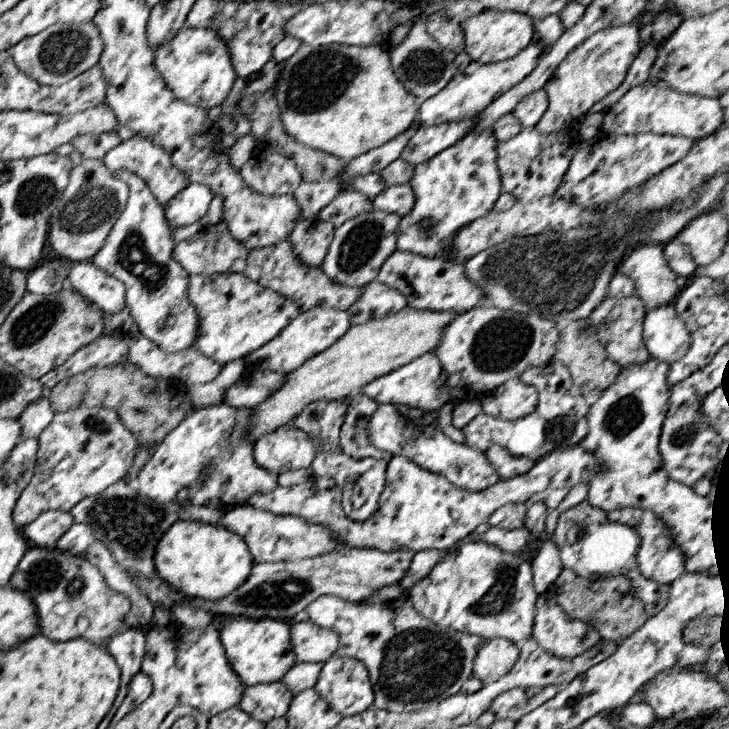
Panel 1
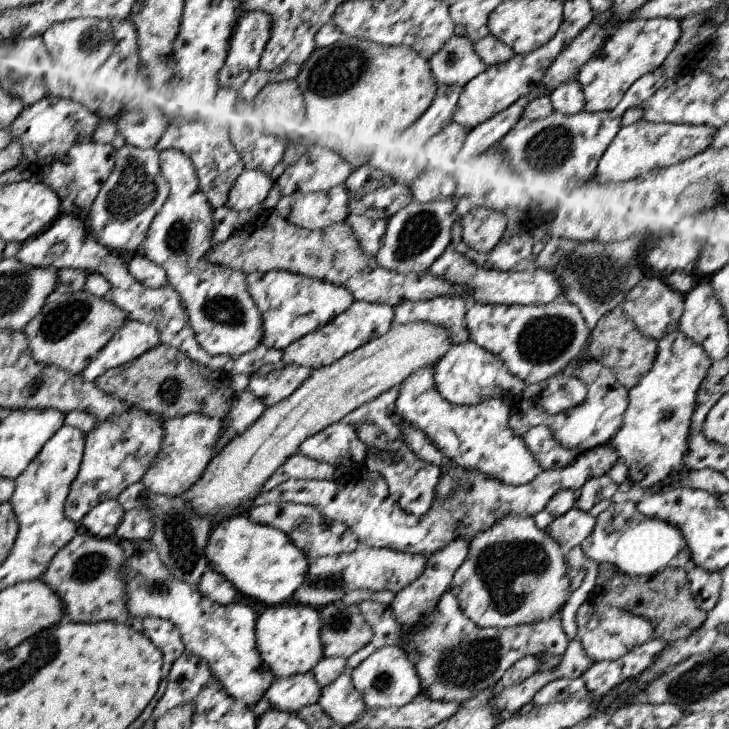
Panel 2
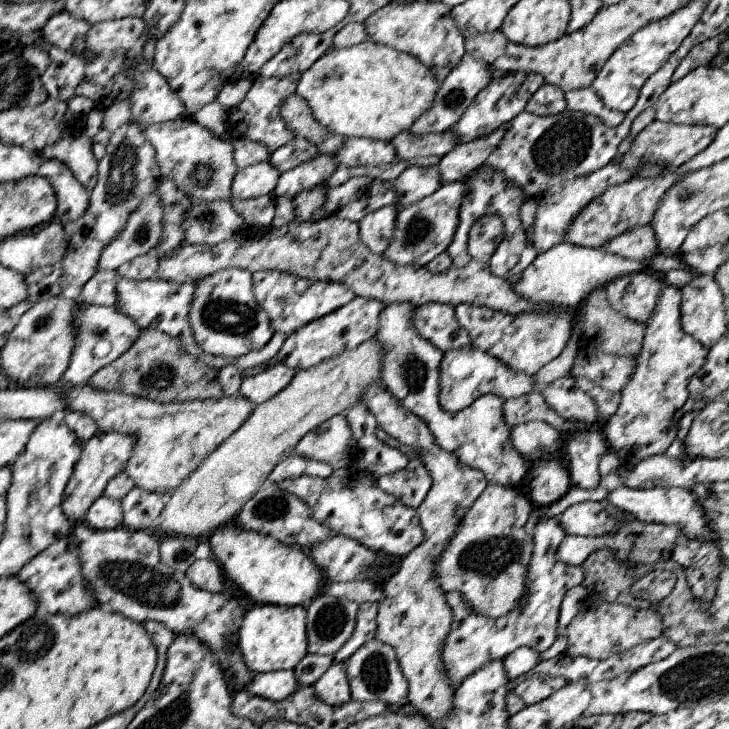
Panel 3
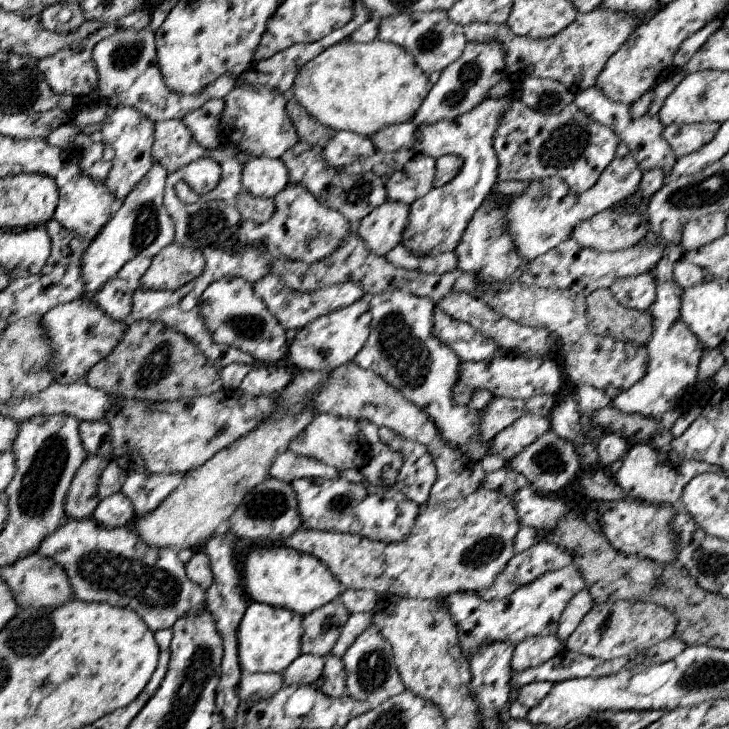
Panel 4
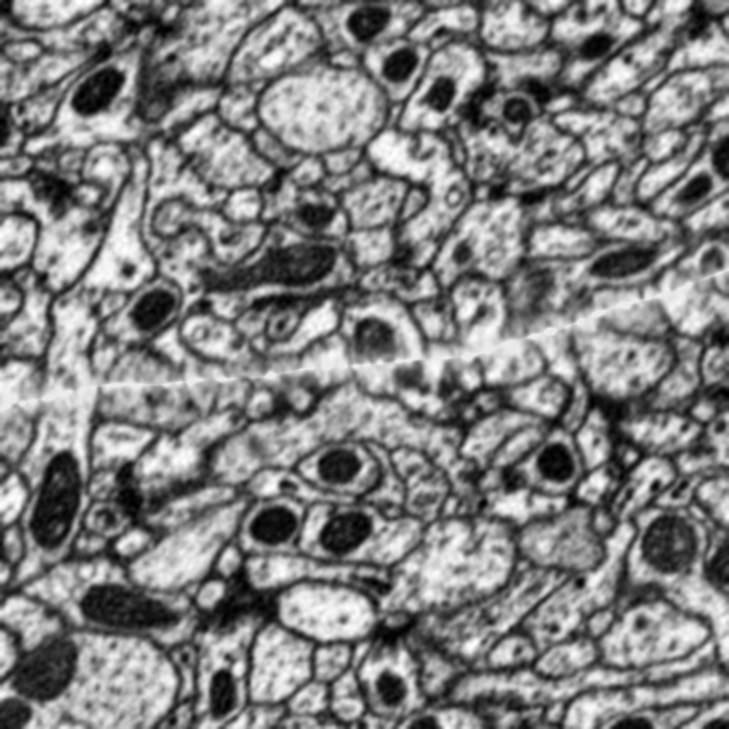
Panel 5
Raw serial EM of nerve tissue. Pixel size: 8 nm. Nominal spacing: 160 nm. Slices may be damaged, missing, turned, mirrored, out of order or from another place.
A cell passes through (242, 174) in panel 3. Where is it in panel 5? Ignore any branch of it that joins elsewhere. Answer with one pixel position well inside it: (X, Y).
(243, 205)

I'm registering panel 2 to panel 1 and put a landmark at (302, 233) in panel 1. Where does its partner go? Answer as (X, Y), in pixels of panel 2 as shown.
(348, 227)

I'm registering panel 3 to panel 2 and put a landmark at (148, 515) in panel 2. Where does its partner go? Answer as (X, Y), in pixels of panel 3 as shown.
(140, 513)

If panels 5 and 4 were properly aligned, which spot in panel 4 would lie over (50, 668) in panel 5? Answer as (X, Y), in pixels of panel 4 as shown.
(31, 628)

